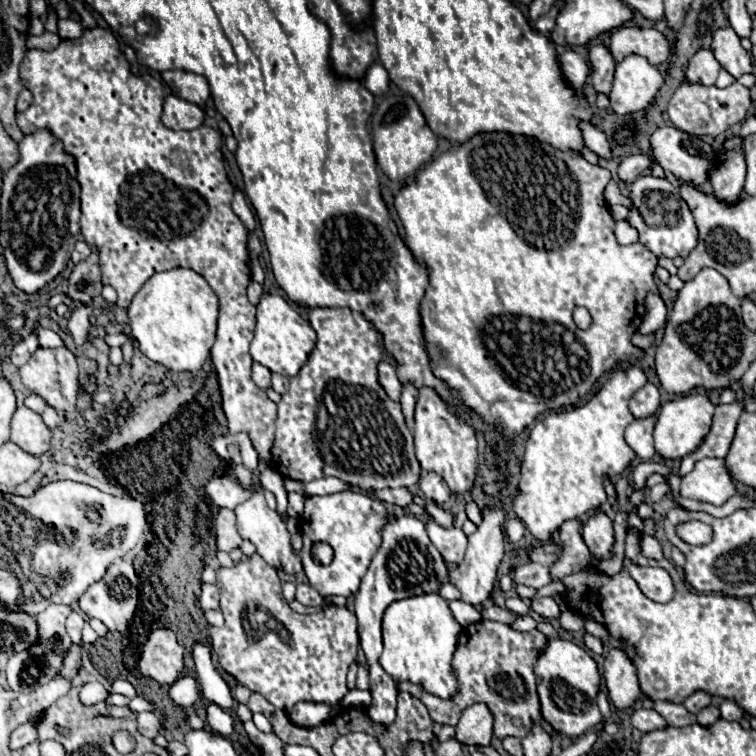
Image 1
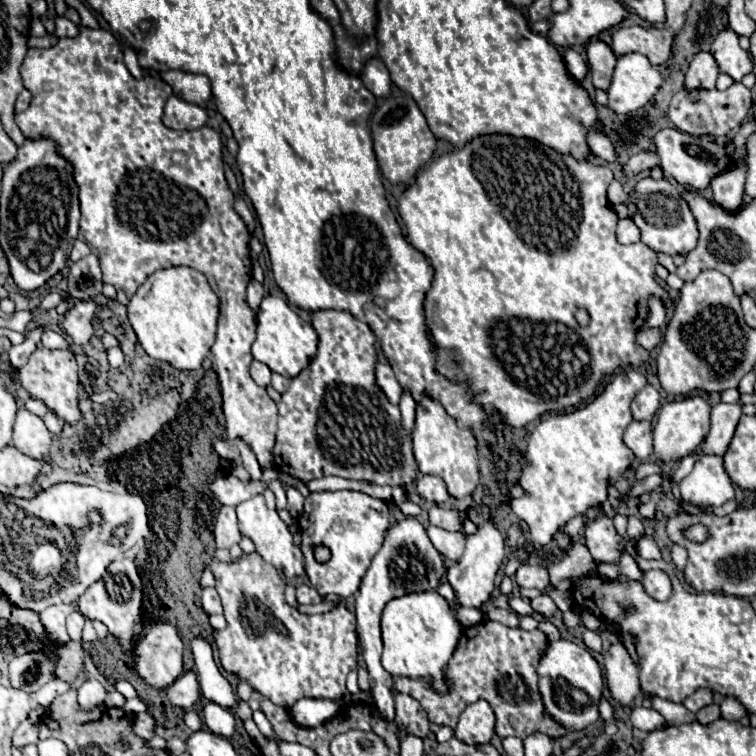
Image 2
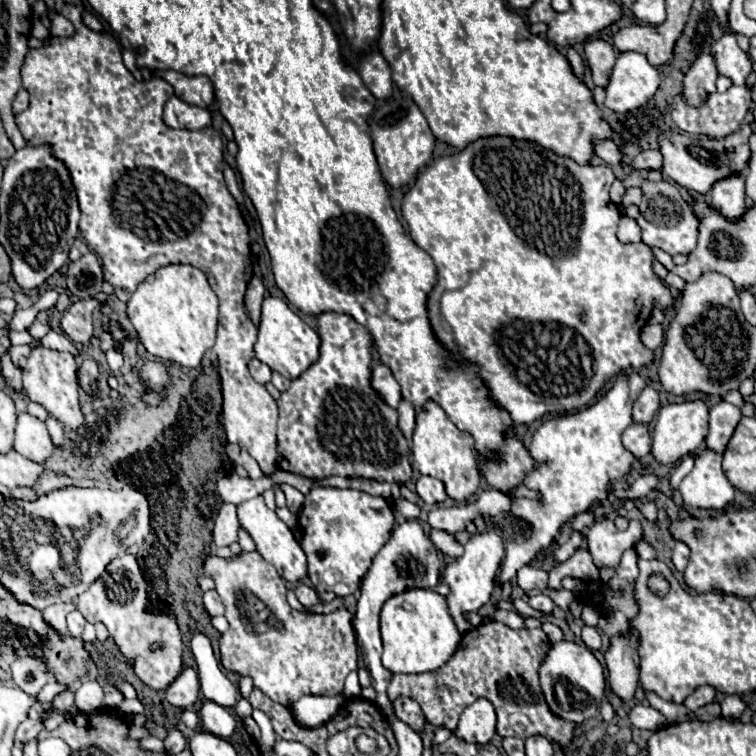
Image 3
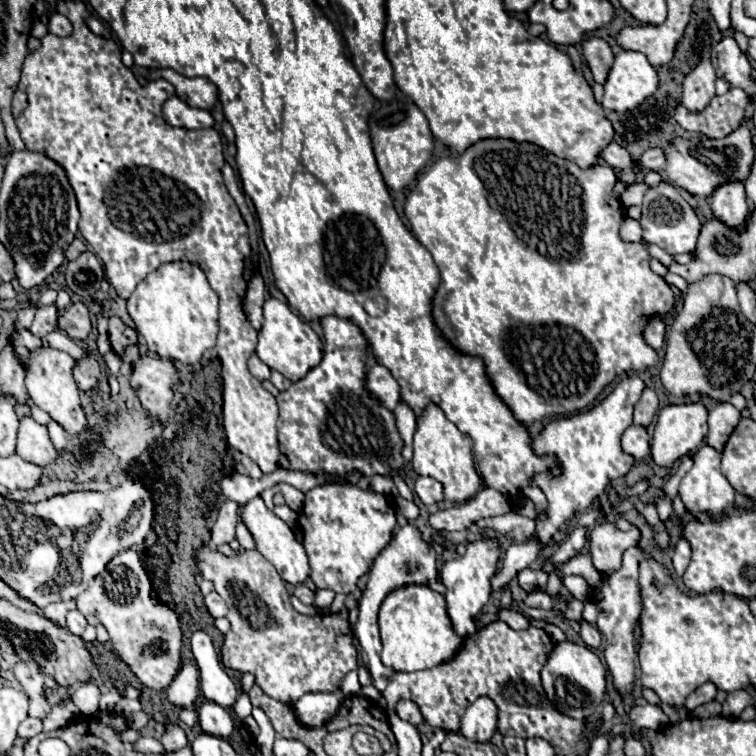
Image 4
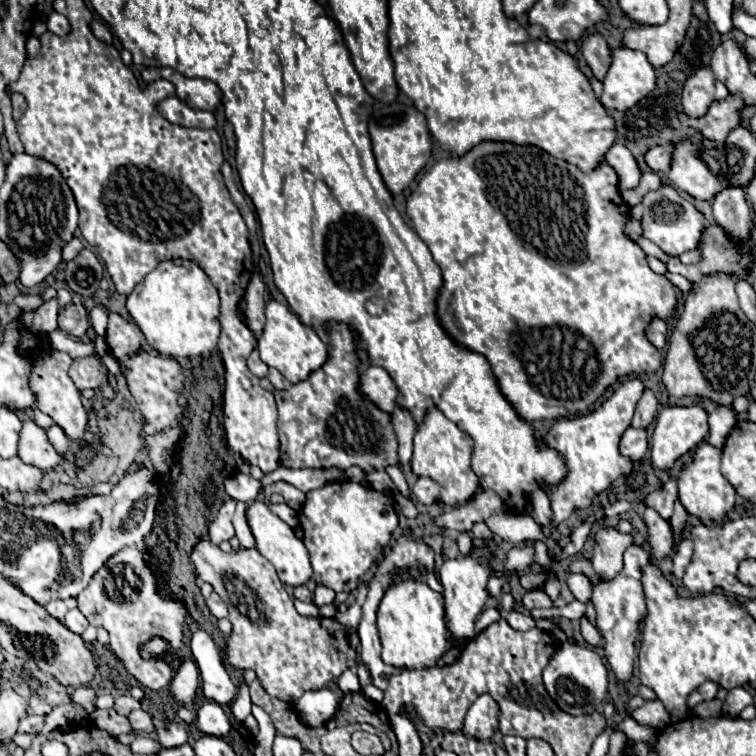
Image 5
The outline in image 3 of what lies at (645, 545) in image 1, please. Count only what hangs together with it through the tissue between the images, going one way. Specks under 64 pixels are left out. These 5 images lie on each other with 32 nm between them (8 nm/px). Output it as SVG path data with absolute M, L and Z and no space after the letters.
M640 540L640 542L636 544L636 552L638 552L640 558L646 558L646 560L656 558L656 548L654 548L648 540Z

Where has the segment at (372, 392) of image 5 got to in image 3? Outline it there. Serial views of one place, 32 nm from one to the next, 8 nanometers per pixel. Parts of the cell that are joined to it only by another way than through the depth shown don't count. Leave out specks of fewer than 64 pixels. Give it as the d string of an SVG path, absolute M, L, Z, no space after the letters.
M386 366L374 368L372 370L372 386L384 396L384 400L390 406L398 406L398 400L400 400L400 384L396 382L396 378L394 378L394 374L392 374L390 368L386 368Z

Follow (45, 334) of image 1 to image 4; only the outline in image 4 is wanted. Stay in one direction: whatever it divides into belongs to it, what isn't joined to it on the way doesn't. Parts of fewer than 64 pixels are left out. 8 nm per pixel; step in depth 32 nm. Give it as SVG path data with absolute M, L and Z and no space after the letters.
M58 330L50 332L48 336L44 336L44 338L42 338L42 344L44 344L44 346L50 346L50 348L56 348L56 350L64 350L64 352L68 352L70 356L74 356L76 360L86 354L84 348L80 348L70 336L66 336L66 334L58 332Z

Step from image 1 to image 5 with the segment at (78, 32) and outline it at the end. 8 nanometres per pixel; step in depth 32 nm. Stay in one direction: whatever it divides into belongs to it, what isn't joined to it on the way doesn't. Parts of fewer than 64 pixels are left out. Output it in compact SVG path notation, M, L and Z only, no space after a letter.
M52 12L52 14L48 16L46 26L48 26L48 30L50 30L52 34L56 34L56 36L66 36L66 34L70 32L70 22L68 22L68 18L62 16L62 14L58 14L58 12Z

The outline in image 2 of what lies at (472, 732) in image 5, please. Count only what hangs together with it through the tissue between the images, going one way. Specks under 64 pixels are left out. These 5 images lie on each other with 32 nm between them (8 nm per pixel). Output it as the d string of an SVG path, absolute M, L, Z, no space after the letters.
M478 700L470 704L456 726L456 738L466 744L488 744L494 736L494 712L484 702Z

